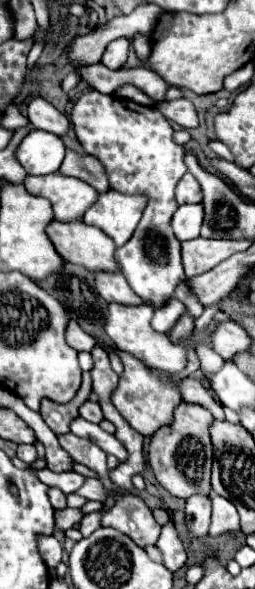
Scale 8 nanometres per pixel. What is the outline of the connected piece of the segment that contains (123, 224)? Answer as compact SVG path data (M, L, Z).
M115 190L99 194L99 200L85 212L83 222L101 228L115 246L123 246L133 236L145 208L145 196L125 196Z

